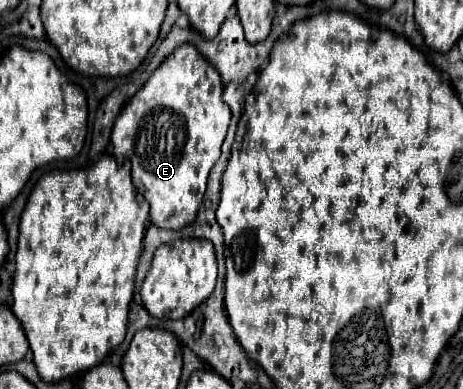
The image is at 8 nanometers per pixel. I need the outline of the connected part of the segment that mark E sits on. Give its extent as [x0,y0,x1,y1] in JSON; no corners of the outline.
[112,43,232,229]

